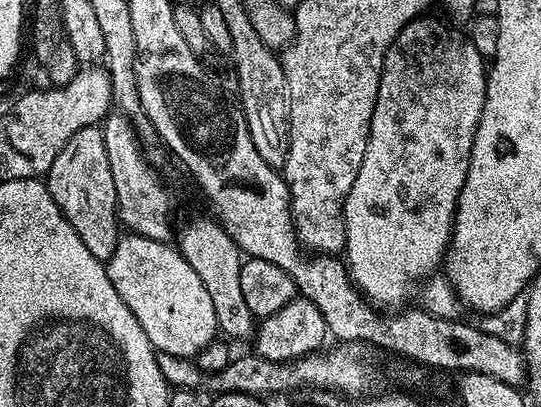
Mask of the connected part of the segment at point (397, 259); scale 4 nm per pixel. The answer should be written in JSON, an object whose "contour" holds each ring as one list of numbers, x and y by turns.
{"contour":[[414,20,399,32,395,45,389,49,383,64,383,73,379,80,379,92,375,100,375,112,371,116,371,128,367,140,367,152,363,152,363,164,359,168,359,176,355,176,355,184,351,184,351,192,347,192,345,201,345,249,344,261,354,286,366,299,373,298,409,298,418,293,419,287,430,275,438,273,445,261,449,248,449,240,453,237,453,213,457,211,459,192,463,192,463,184,467,180,467,168,471,160,471,148,475,140,475,132,479,128,479,116,483,116,485,103,485,80,487,77,487,60,475,48,475,44,464,33,452,34,445,26,437,22]]}

